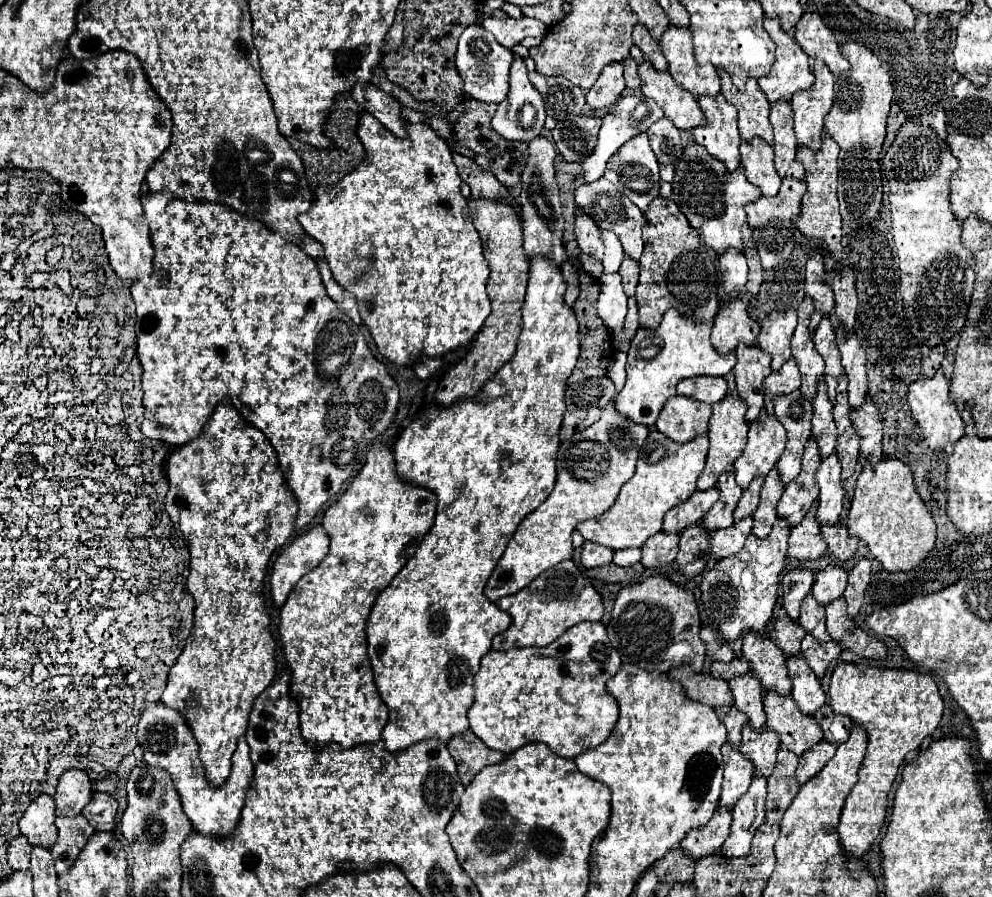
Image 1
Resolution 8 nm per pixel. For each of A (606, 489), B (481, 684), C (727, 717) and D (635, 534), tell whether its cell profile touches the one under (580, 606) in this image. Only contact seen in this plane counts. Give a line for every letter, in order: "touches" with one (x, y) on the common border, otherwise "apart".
A: touches (532, 580)
B: touches (550, 642)
C: apart
D: apart

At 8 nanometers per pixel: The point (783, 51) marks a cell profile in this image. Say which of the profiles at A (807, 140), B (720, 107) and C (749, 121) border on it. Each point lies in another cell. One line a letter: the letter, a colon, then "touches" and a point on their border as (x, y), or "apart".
A: touches (810, 86)
B: apart
C: touches (762, 92)

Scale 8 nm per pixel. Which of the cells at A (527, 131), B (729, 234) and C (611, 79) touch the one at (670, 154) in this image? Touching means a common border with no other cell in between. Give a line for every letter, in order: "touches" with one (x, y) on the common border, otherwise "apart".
A: apart
B: touches (680, 157)
C: apart

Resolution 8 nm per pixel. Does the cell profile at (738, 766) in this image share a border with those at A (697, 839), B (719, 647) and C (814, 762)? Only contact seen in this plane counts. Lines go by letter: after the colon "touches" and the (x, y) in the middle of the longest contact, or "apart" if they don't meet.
A: touches (725, 807)
B: apart
C: apart

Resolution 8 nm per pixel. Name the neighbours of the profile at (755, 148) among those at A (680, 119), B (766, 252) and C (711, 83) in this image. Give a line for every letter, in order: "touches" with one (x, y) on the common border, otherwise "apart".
A: apart
B: touches (776, 194)
C: apart

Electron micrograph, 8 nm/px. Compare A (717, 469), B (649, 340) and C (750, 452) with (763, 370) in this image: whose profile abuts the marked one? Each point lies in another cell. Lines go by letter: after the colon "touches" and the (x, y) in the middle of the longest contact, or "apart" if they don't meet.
A: touches (746, 408)
B: touches (735, 362)
C: touches (756, 418)

